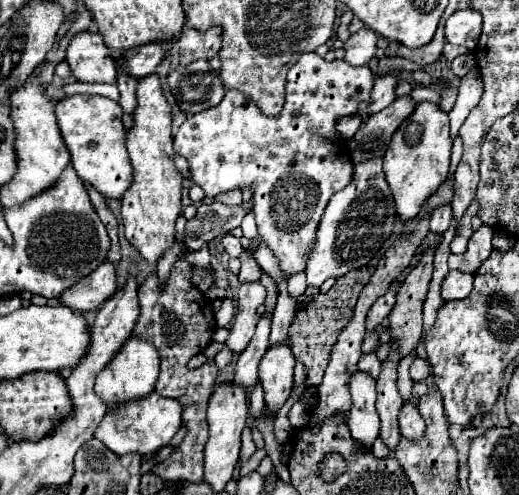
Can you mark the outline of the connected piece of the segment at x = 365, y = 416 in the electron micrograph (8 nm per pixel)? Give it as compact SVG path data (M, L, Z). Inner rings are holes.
M357 369L351 373L349 389L353 405L349 409L347 425L355 441L371 447L375 437L380 434L380 418L375 409L375 379Z

